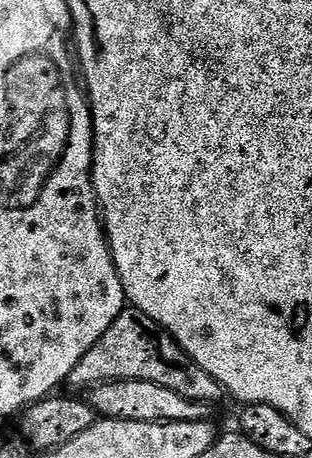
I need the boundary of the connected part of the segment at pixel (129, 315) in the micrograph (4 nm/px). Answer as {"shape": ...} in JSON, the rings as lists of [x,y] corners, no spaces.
{"shape":[[[131,306],[125,307],[118,318],[114,318],[110,330],[106,330],[106,334],[102,334],[86,354],[82,354],[82,362],[74,366],[66,384],[67,387],[91,390],[107,380],[154,382],[166,386],[166,390],[174,390],[174,394],[182,394],[182,398],[213,406],[219,405],[219,400],[226,396],[224,387],[206,374],[198,362],[191,360],[186,350],[182,350],[180,343],[161,324]]]}

